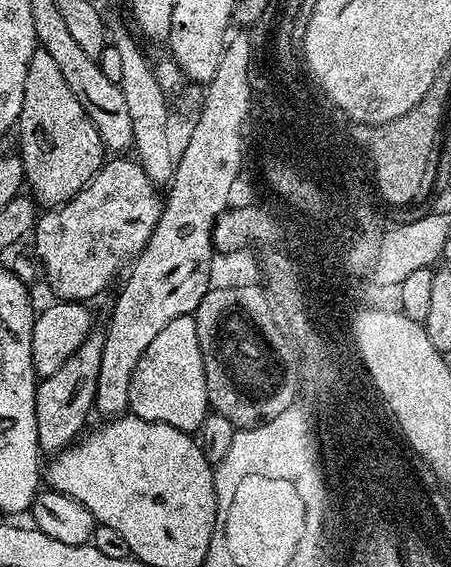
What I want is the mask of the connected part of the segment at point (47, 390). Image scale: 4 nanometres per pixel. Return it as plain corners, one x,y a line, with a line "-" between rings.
93,330
78,350
58,369
58,374
43,377
36,385
36,421
38,442
44,454
55,454
67,448
85,431
88,415
93,415
98,390
98,370
102,367
103,331

